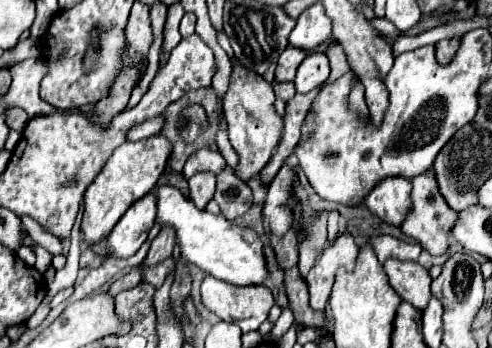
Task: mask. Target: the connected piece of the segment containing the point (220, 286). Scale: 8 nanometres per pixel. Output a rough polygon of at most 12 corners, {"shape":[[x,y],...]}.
{"shape":[[204,276],[202,304],[242,332],[258,330],[274,298],[262,284]]}

